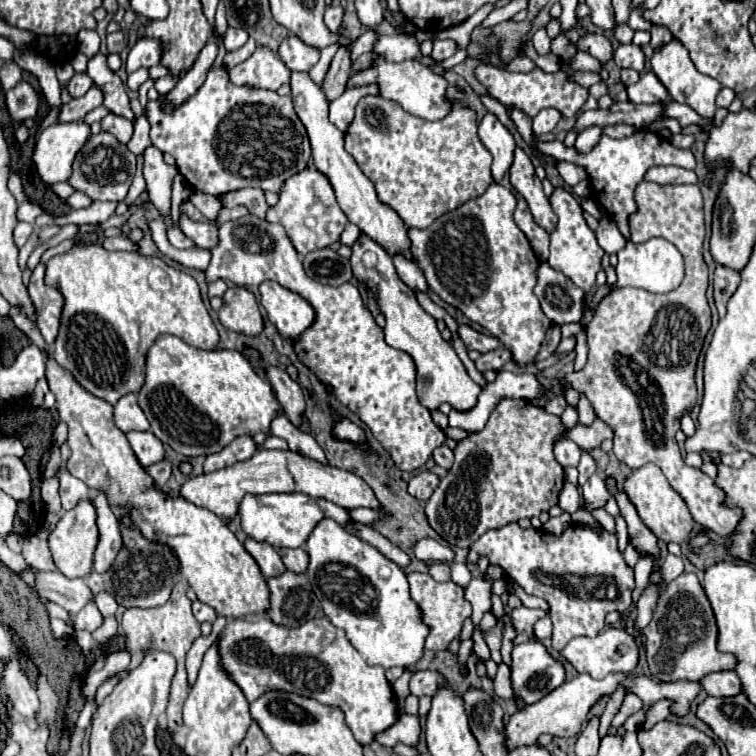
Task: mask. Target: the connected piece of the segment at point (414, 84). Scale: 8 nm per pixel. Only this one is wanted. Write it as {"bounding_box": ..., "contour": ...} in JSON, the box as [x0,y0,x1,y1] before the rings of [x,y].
{"bounding_box":[347,60,449,120],"contour":[[[377,60],[377,66],[367,68],[355,76],[349,78],[347,86],[355,88],[355,86],[365,86],[377,82],[381,86],[381,96],[399,102],[409,114],[425,118],[425,120],[441,120],[449,114],[449,98],[447,98],[447,80],[443,76],[433,74],[427,66],[423,66],[419,60],[405,60],[399,64],[393,62],[385,62],[385,60]]]}

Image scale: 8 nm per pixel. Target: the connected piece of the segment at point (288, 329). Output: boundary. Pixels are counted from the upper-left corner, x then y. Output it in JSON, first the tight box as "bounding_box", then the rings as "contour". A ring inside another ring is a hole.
{"bounding_box":[259,280,315,340],"contour":[[[273,280],[261,282],[259,292],[261,306],[265,308],[269,320],[279,328],[281,336],[297,340],[297,336],[313,324],[315,312],[311,304],[299,294],[279,286]]]}

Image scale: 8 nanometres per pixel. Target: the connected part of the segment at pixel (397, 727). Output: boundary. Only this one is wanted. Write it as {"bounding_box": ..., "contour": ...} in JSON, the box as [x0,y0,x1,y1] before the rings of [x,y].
{"bounding_box":[377,714,421,746],"contour":[[[401,714],[399,720],[385,732],[377,734],[377,742],[383,746],[395,746],[399,742],[407,744],[407,746],[417,746],[419,742],[419,734],[421,734],[421,724],[419,724],[419,716],[409,716],[409,714]]]}

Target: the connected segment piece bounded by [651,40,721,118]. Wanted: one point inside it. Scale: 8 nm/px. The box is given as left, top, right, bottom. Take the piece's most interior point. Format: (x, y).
(672, 64)

